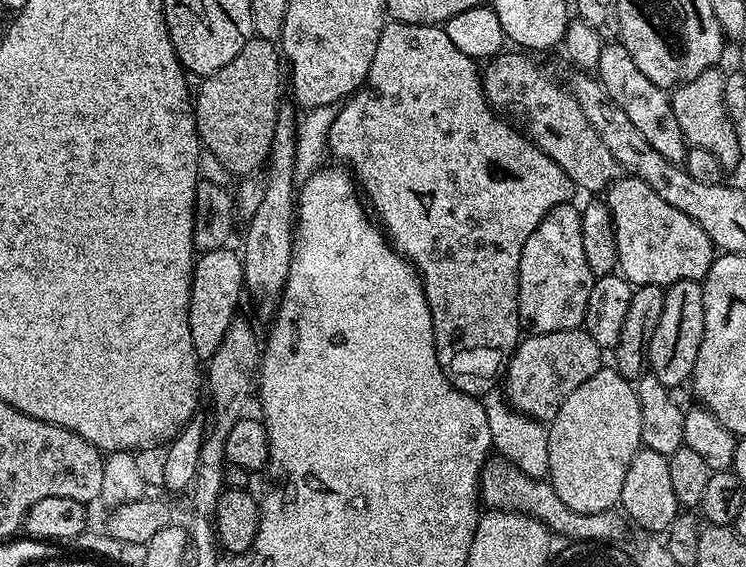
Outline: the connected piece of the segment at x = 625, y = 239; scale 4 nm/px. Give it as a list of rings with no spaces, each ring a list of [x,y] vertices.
[[[627,174],[612,181],[606,203],[616,231],[618,272],[629,284],[667,286],[676,280],[703,281],[714,259],[714,245],[696,220],[662,202],[646,182]]]

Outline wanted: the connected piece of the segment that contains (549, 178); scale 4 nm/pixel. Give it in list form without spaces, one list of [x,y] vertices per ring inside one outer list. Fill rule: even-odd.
[[[385,23],[382,34],[378,38],[378,50],[374,50],[374,62],[370,62],[370,70],[367,80],[364,81],[364,87],[351,98],[343,101],[336,113],[333,125],[330,126],[327,151],[332,156],[336,155],[338,159],[352,164],[348,166],[358,177],[359,187],[379,227],[386,233],[392,247],[401,256],[407,258],[420,275],[426,302],[430,306],[432,315],[432,329],[440,369],[457,381],[484,380],[491,372],[498,371],[499,373],[522,339],[522,331],[520,332],[520,328],[522,329],[520,319],[522,246],[526,238],[530,238],[530,234],[538,230],[538,222],[542,222],[542,218],[546,218],[550,210],[554,210],[560,204],[569,203],[573,199],[572,195],[577,195],[578,192],[576,184],[570,182],[566,170],[562,170],[558,162],[542,154],[540,147],[533,144],[519,127],[513,126],[507,119],[501,118],[495,111],[490,110],[488,99],[484,97],[482,72],[477,61],[462,54],[462,50],[458,50],[458,46],[450,42],[443,27],[434,24]]]

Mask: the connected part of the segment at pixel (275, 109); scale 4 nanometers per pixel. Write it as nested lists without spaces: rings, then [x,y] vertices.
[[[253,35],[234,62],[203,77],[200,89],[195,89],[196,128],[203,147],[212,151],[233,177],[251,176],[265,167],[280,114],[280,80],[282,84],[282,56],[277,45]]]

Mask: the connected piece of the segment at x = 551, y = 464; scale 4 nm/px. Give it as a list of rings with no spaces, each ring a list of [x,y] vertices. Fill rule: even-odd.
[[[604,366],[594,374],[594,378],[586,378],[566,402],[558,409],[558,414],[547,425],[548,429],[548,474],[553,490],[570,506],[570,510],[581,514],[594,514],[615,509],[620,502],[622,484],[626,482],[626,472],[630,470],[630,462],[634,462],[634,454],[642,445],[642,406],[636,393],[635,383],[627,380],[616,371],[615,367]]]

